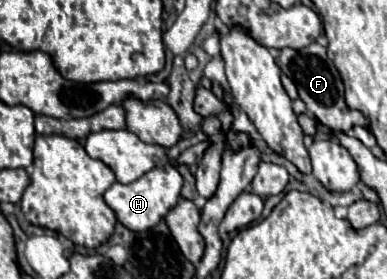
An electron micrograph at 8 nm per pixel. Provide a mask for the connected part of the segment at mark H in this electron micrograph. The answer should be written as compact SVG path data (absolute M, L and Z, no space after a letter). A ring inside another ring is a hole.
M166 164L166 166L146 172L142 178L130 182L130 184L114 182L106 190L104 202L114 210L120 224L124 224L128 230L142 232L142 230L150 230L152 226L156 226L168 214L168 210L176 206L176 202L180 198L180 188L182 188L182 176L178 174L178 170L174 166Z

